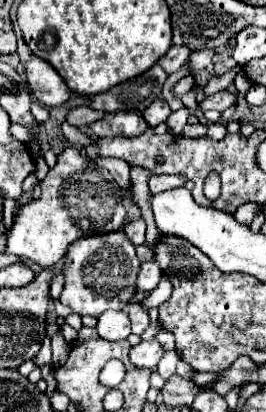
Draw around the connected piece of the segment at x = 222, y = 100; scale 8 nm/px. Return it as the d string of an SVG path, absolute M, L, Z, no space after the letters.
M220 90L216 94L210 94L206 96L202 102L200 102L200 108L206 112L206 110L218 110L218 112L224 112L228 110L230 106L236 104L236 96L226 92L226 90Z

